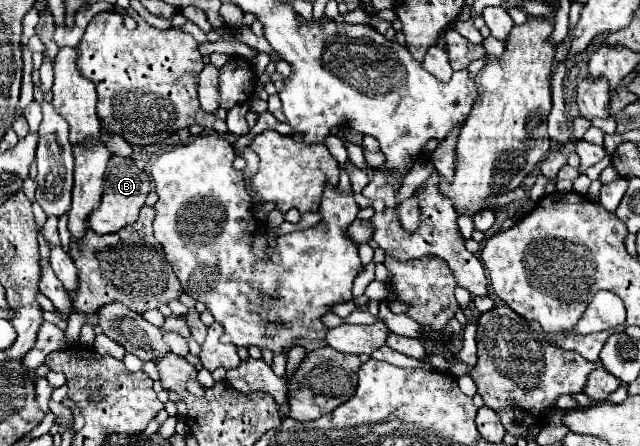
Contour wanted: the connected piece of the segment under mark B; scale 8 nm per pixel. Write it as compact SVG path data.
M112 155L109 160L104 180L101 204L99 208L95 208L95 212L91 212L89 226L99 234L111 234L137 220L137 214L145 204L147 194L151 192L151 182L149 176L135 164L135 160L116 155Z

